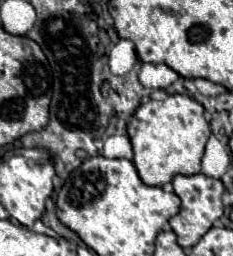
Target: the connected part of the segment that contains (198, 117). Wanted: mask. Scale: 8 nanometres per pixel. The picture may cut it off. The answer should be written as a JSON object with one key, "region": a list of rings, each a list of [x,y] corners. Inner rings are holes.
{"region":[[[169,95],[165,101],[153,101],[139,105],[133,119],[127,123],[127,133],[133,145],[133,163],[145,185],[161,187],[175,175],[195,175],[201,171],[201,157],[211,127],[203,117],[205,109],[189,95]]]}

